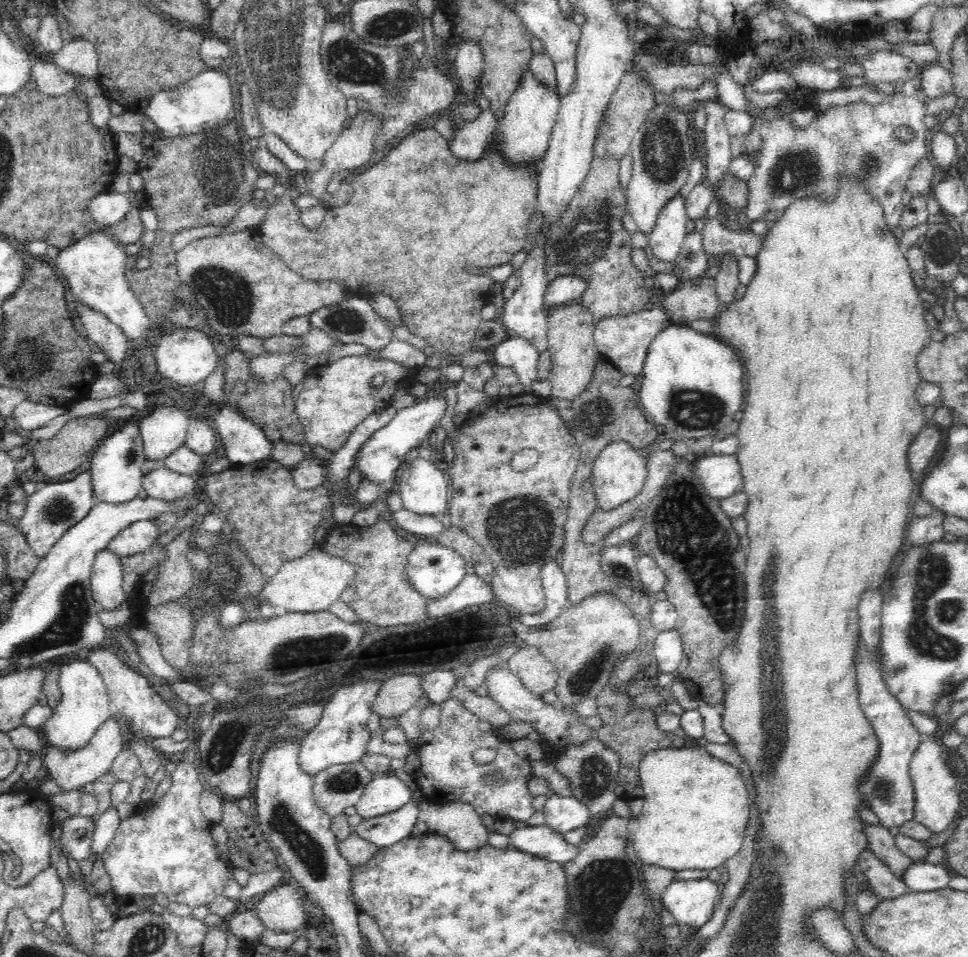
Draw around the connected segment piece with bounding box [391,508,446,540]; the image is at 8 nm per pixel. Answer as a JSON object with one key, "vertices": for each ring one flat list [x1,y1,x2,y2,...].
{"vertices":[[400,509,393,513,391,518,397,522,400,528,422,536,428,540,433,540,446,527,446,520,442,517,419,515,406,509]]}

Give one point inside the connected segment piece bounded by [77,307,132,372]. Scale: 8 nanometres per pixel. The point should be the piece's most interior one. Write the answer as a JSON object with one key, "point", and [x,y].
{"point":[109,339]}

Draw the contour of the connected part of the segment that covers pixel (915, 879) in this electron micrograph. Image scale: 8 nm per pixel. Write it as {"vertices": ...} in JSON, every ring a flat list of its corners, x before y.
{"vertices":[[918,861,906,868,902,879,912,892,932,892,932,890,946,888,950,878,942,865]]}

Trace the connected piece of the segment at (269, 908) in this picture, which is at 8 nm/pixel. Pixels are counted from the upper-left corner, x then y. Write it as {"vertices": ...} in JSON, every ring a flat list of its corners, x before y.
{"vertices":[[289,880,256,897,248,907,258,914,266,929,294,932,306,926,308,916,301,895,301,889]]}

